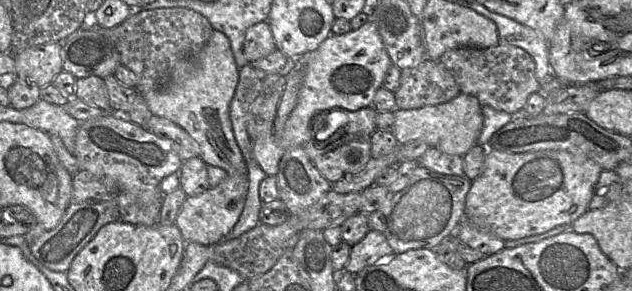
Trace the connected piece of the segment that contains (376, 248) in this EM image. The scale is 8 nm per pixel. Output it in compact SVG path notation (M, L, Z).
M370 230L361 241L352 246L345 270L356 275L365 267L385 263L395 255L385 235Z

